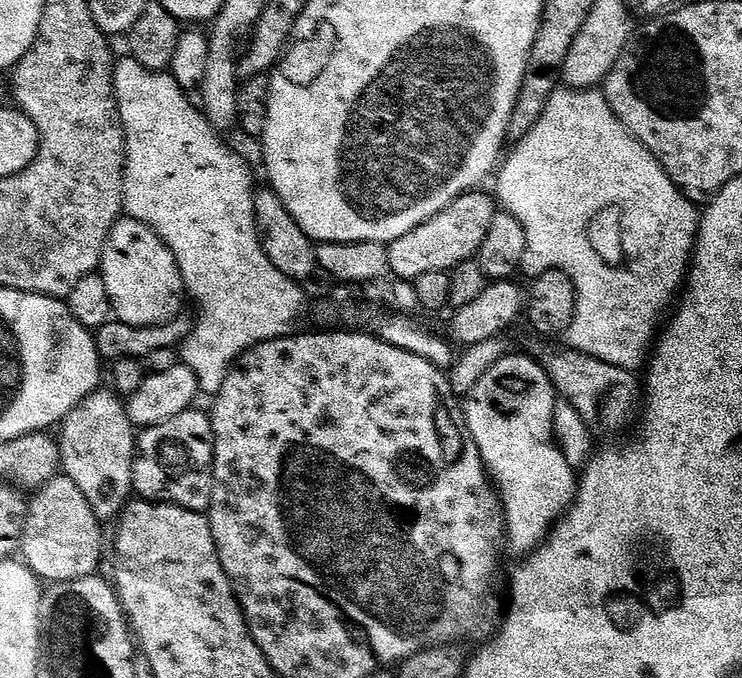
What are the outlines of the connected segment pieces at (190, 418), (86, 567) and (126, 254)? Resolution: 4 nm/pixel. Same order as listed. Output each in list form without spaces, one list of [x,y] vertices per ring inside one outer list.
[[[196,411],[183,412],[139,433],[136,460],[132,464],[132,487],[139,499],[202,513],[211,508],[212,422],[207,411]]]
[[[57,474],[49,484],[45,484],[31,497],[26,530],[20,543],[23,563],[49,585],[74,582],[78,578],[97,575],[101,571],[100,559],[104,556],[104,532],[100,528],[103,528],[102,522],[94,514],[90,502],[86,502],[86,494],[78,490],[78,486],[69,476]]]
[[[117,220],[108,235],[98,271],[110,293],[115,319],[123,324],[158,326],[181,315],[184,300],[186,304],[182,274],[174,254],[154,230],[137,220]]]

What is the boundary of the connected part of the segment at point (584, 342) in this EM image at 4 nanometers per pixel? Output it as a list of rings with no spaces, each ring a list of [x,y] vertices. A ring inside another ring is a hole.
[[[567,86],[557,88],[556,93],[550,98],[550,102],[546,102],[546,110],[542,110],[542,118],[538,118],[534,130],[530,130],[530,134],[526,134],[521,140],[515,141],[513,148],[516,149],[512,153],[509,151],[506,159],[499,165],[498,175],[495,177],[497,180],[494,196],[499,207],[514,218],[518,218],[518,222],[522,222],[522,230],[526,230],[523,271],[539,274],[558,270],[565,272],[574,282],[576,313],[566,333],[567,347],[573,348],[575,352],[584,352],[587,356],[593,356],[602,362],[610,362],[619,368],[636,370],[640,363],[640,367],[645,363],[646,357],[657,339],[656,323],[659,322],[660,315],[664,311],[666,311],[665,313],[669,311],[668,299],[671,298],[672,292],[679,293],[685,283],[686,273],[696,246],[696,231],[700,228],[701,213],[698,211],[697,205],[685,198],[683,192],[676,187],[675,182],[668,177],[664,167],[654,158],[654,154],[650,154],[650,150],[646,150],[646,146],[642,146],[642,142],[638,142],[638,138],[634,138],[630,134],[630,130],[626,130],[626,126],[616,117],[607,98],[604,97],[603,91],[600,90],[585,90]]]

